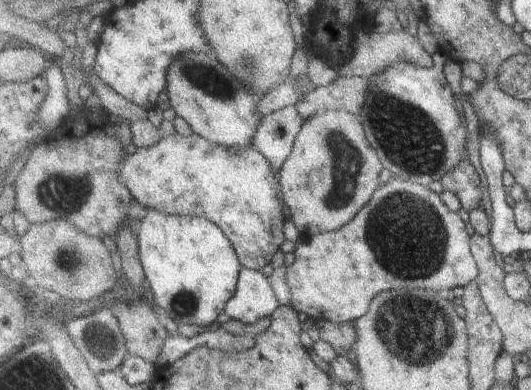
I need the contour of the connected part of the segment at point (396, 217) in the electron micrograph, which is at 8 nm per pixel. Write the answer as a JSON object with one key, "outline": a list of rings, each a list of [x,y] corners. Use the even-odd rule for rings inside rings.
{"outline":[[[392,179],[388,185],[378,188],[372,199],[348,225],[333,232],[303,238],[302,244],[294,251],[295,261],[287,273],[293,293],[292,307],[316,321],[322,318],[350,323],[364,317],[376,297],[394,290],[394,287],[398,289],[398,285],[406,285],[406,289],[441,293],[454,287],[465,288],[479,276],[479,267],[472,249],[472,238],[466,231],[466,223],[442,201],[439,193],[413,181]]]}

